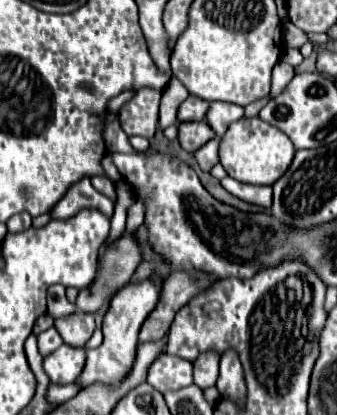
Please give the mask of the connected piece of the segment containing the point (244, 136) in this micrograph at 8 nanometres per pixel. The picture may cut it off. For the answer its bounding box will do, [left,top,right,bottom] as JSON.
[220,118,296,186]

